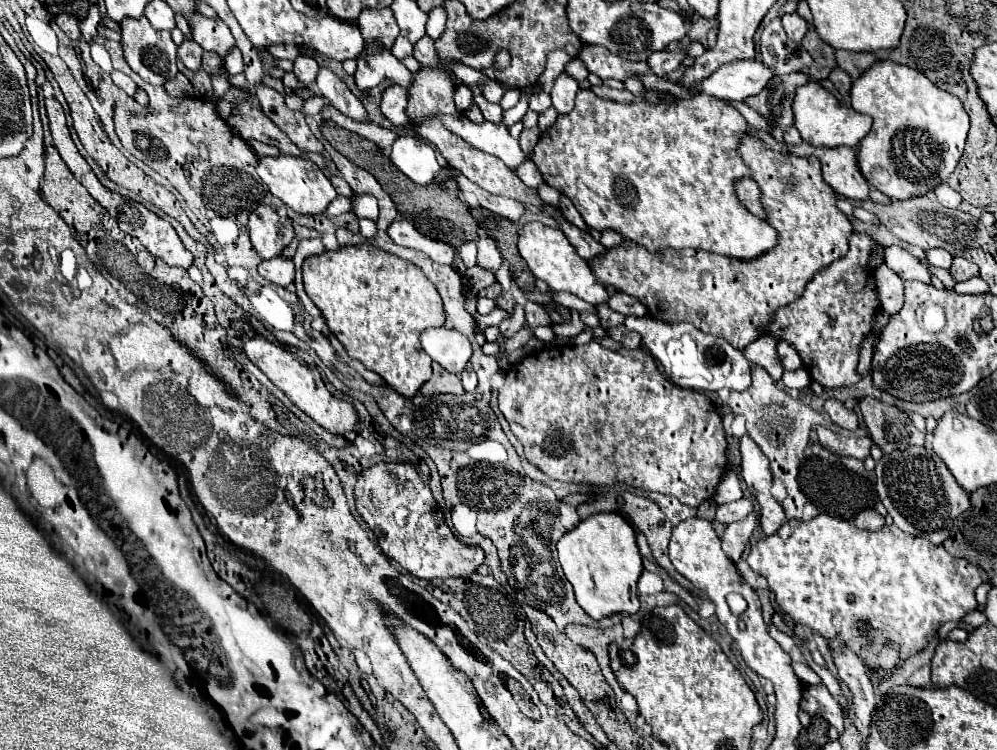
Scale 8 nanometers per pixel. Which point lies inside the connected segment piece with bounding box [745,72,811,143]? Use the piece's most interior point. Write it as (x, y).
(774, 102)

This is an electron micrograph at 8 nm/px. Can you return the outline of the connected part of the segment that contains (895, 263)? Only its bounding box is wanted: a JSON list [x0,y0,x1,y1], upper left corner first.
[885,245,931,285]

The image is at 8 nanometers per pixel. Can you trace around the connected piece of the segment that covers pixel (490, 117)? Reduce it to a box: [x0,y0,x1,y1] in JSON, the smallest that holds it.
[469,87,503,123]

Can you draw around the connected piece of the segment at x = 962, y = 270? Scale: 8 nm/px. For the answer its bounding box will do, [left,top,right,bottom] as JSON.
[949,257,979,281]

